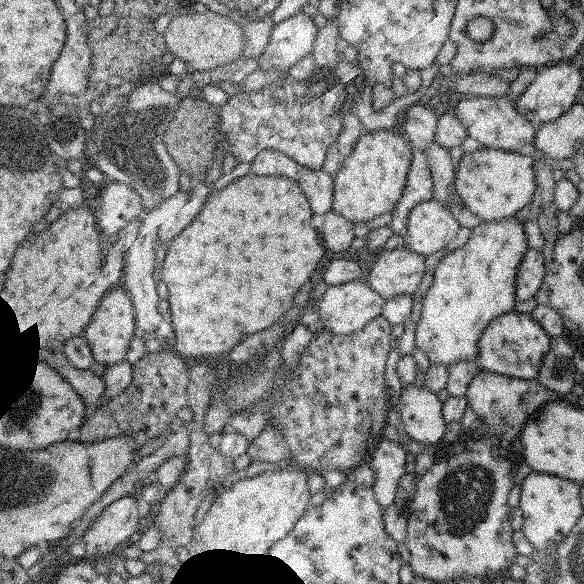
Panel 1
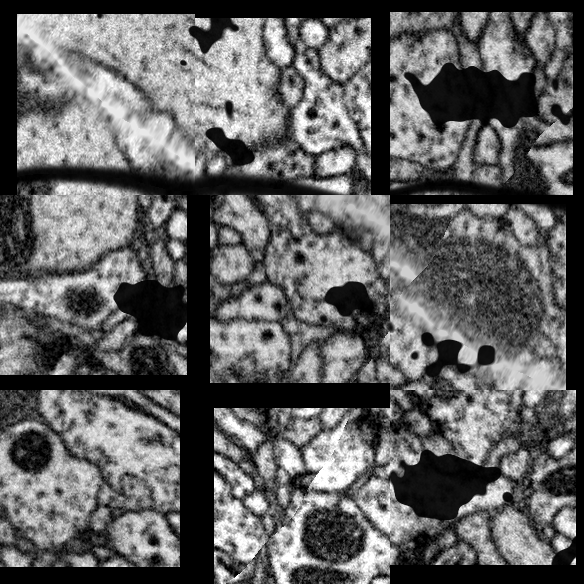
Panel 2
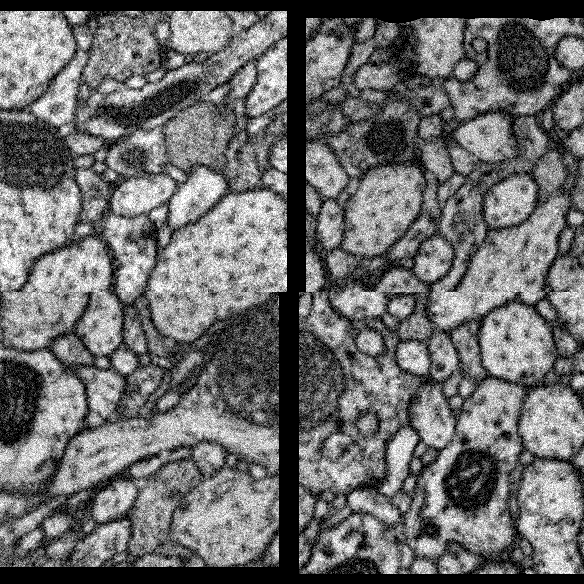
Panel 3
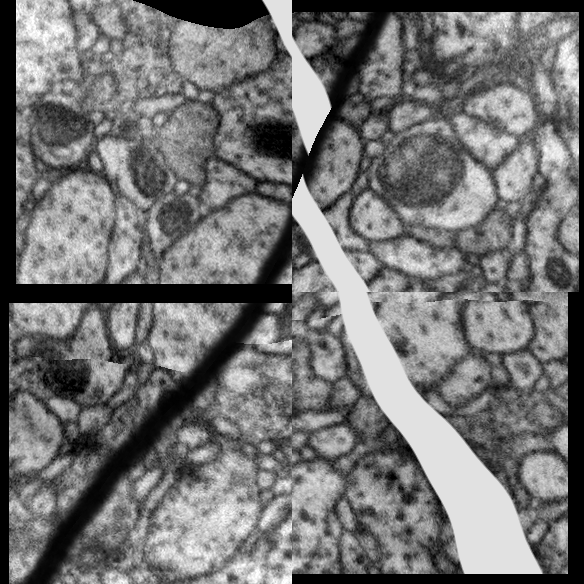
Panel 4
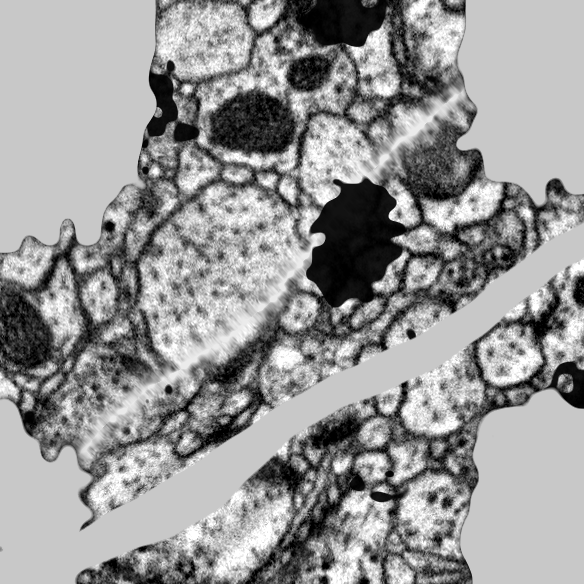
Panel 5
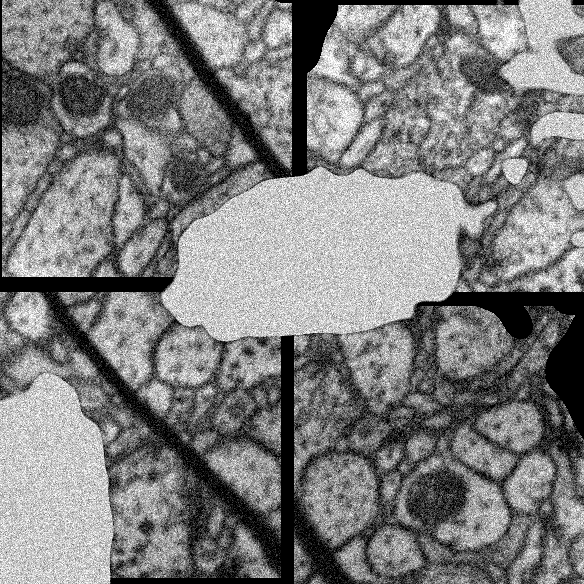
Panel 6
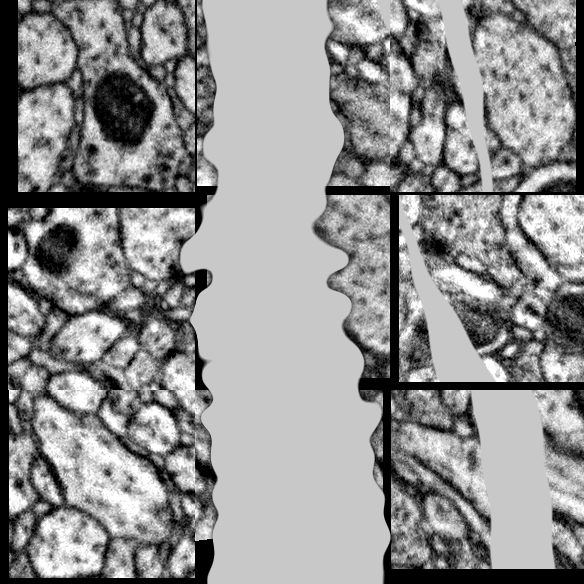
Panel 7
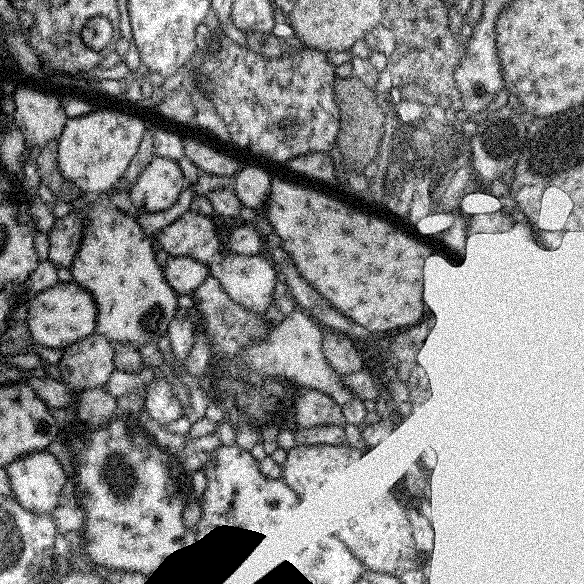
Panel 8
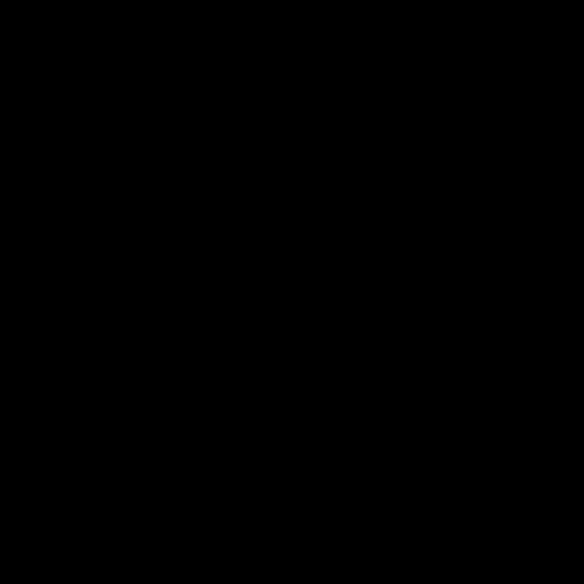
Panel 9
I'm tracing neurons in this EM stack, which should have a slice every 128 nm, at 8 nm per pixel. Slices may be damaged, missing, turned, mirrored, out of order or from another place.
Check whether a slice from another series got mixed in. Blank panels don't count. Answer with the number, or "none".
2

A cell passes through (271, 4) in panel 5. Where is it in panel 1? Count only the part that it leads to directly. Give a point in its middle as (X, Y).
(291, 40)

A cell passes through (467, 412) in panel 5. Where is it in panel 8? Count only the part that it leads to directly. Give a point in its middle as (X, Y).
(113, 260)

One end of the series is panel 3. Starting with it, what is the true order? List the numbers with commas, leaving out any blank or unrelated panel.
3, 7, 1, 8, 6, 4, 5

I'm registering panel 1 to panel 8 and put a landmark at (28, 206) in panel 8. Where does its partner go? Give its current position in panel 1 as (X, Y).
(558, 236)

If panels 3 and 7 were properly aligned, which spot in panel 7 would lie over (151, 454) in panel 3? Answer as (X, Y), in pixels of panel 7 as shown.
(399, 460)

